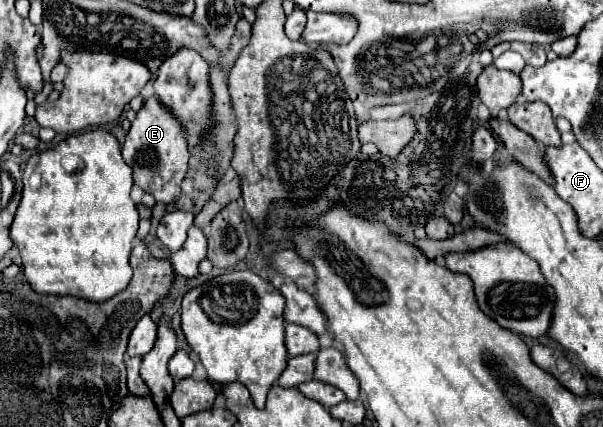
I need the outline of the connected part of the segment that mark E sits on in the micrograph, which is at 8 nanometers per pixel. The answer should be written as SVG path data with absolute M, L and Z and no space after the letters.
M157 96L145 98L143 108L137 112L137 118L131 122L131 130L127 132L123 144L123 160L131 166L135 184L149 192L157 202L175 202L181 192L181 182L187 174L189 150L187 150L187 134L185 126L173 116L167 106L161 106Z

